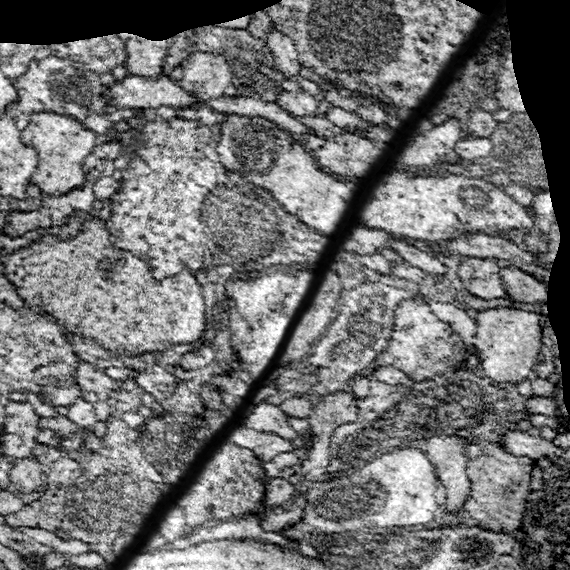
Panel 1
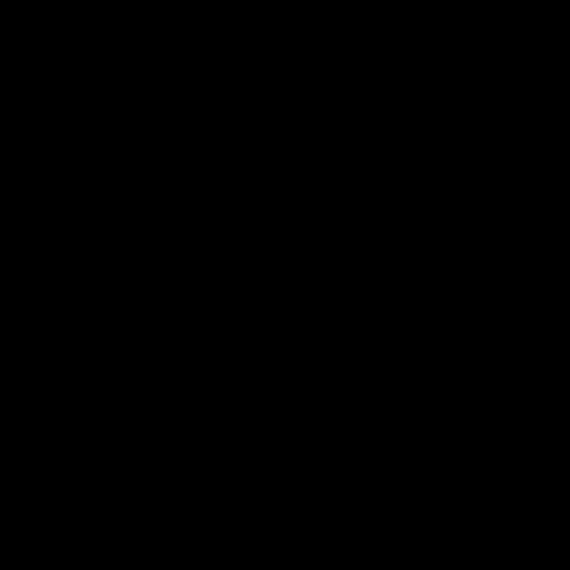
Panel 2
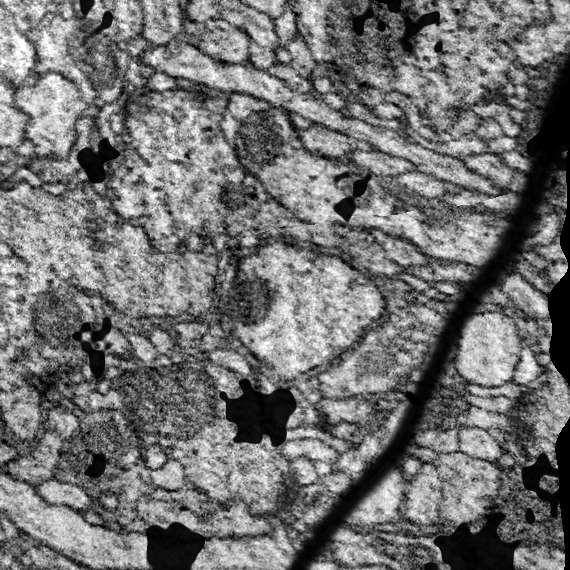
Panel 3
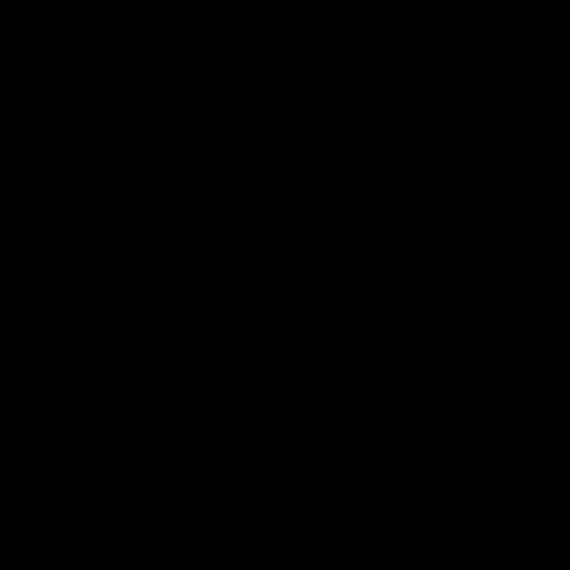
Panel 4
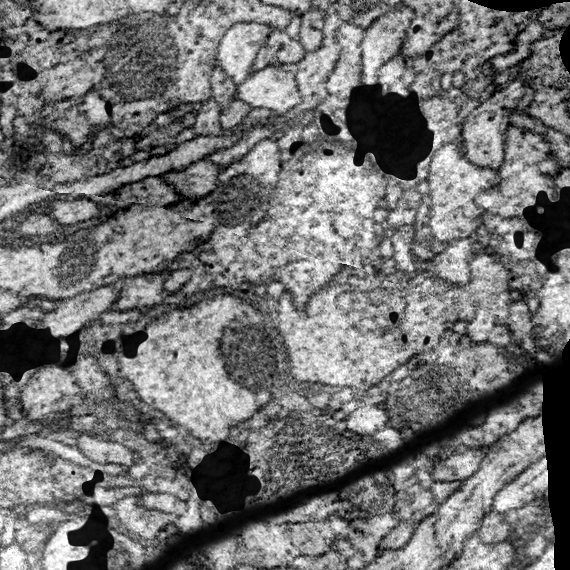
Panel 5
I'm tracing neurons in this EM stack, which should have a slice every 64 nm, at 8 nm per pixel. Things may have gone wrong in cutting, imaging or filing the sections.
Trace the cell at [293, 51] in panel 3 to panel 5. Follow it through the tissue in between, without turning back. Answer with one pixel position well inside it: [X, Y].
[207, 120]

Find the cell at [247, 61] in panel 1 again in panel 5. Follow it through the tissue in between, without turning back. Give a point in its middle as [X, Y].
[280, 50]

